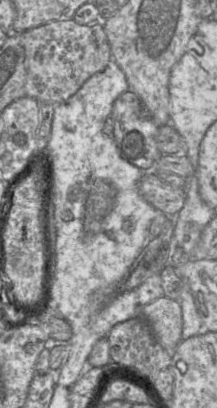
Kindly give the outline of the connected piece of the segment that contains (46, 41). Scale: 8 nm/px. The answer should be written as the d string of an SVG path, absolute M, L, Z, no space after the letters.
M73 19L48 22L23 32L22 44L25 50L25 95L39 103L64 103L91 76L103 71L112 58L101 20L87 25L80 25Z

